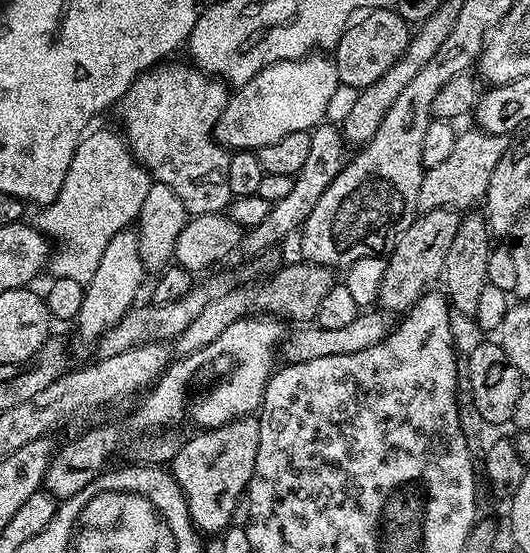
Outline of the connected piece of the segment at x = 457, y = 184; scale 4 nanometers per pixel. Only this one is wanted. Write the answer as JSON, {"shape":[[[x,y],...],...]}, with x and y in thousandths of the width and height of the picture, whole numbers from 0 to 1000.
{"shape":[[[887,231],[875,239],[860,241],[855,275],[847,275],[847,284],[823,300],[809,300],[800,306],[798,324],[794,325],[794,347],[787,347],[787,369],[792,382],[802,380],[847,380],[857,376],[860,382],[874,383],[894,369],[909,367],[919,354],[923,325],[930,318],[930,304],[938,304],[938,289],[957,273],[958,251],[947,242],[919,242],[902,231]]]}

